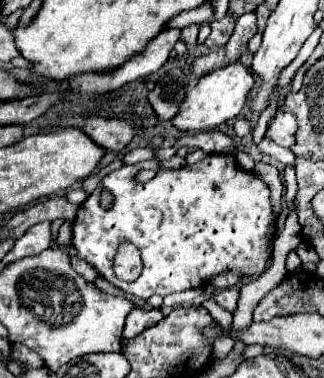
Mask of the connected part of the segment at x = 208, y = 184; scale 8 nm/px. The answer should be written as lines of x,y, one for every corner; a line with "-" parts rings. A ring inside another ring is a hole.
207,154
201,162
183,166
179,170
163,170
155,164
155,160
147,160
113,170
101,180
101,186
79,206
73,222
73,246
77,248
79,258
89,262
105,280
137,298
147,300
153,294
167,296
187,288
199,288
209,284
213,276
225,270
239,270
245,276
257,276
267,266
271,256
267,248
271,236
269,188
257,178
257,174
241,170
233,156
-
137,170
155,170
157,174
149,182
137,184
-
101,186
113,194
113,206
109,210
101,206
-
123,240
135,244
143,258
143,272
135,282
123,282
113,272
113,256

